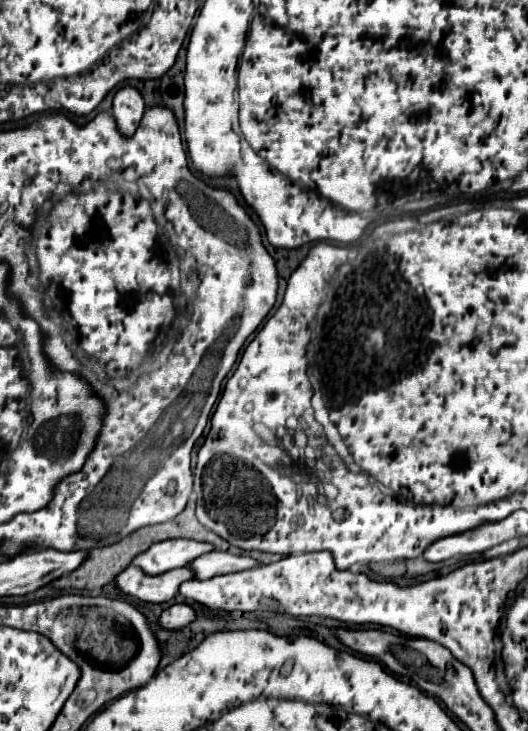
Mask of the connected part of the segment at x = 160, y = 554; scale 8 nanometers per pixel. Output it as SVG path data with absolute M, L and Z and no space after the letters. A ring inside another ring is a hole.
M164 540L158 544L152 544L146 552L138 554L132 560L132 566L138 566L146 574L162 574L180 566L186 566L190 560L198 558L200 554L206 554L214 548L210 544L202 544L196 540Z

